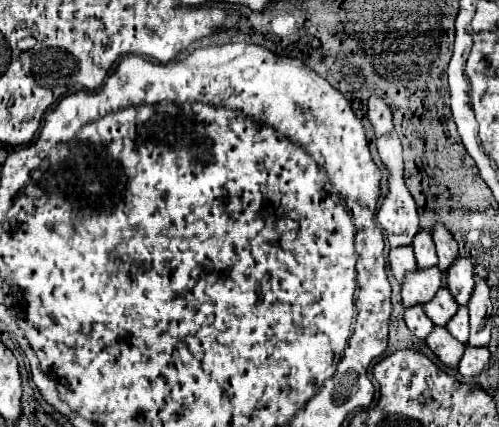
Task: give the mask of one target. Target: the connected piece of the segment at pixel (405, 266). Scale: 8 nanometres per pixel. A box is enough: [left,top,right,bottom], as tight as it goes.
[388,246,416,282]

